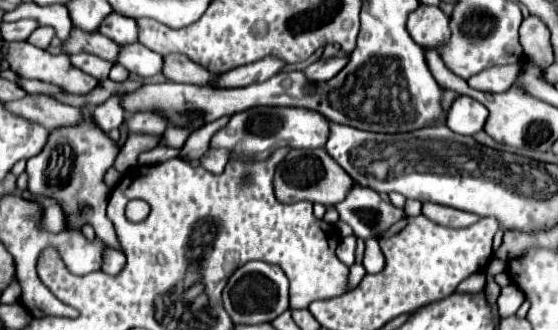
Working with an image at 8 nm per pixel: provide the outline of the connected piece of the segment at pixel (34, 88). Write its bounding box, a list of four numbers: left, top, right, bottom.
[22,80,66,94]

